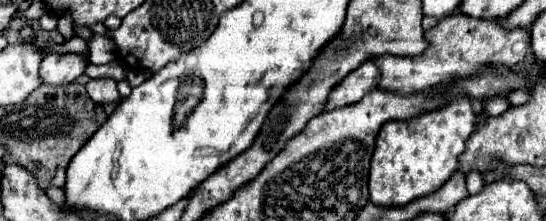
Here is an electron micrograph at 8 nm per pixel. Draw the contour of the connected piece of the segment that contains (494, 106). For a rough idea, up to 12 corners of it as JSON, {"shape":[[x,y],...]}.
{"shape":[[502,96],[484,100],[484,112],[498,116],[510,108]]}

